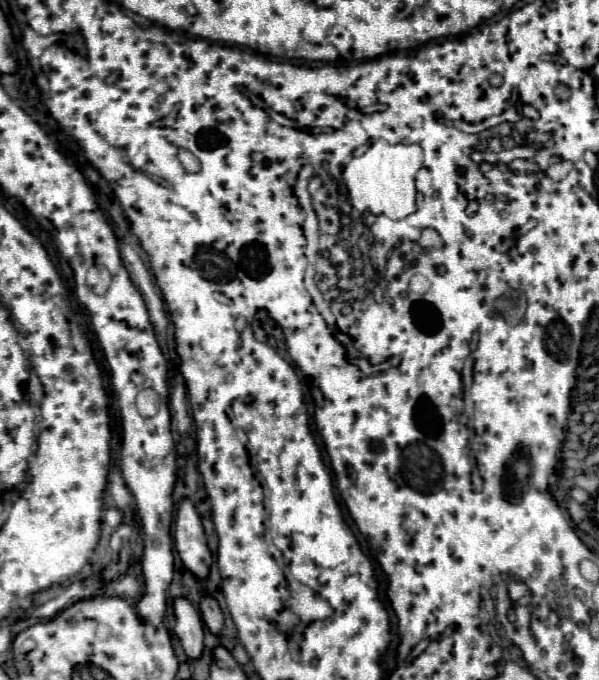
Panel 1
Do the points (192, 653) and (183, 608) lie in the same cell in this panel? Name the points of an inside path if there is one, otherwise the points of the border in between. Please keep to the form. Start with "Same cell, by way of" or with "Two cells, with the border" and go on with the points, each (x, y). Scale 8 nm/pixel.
Same cell, by way of (195, 631)

